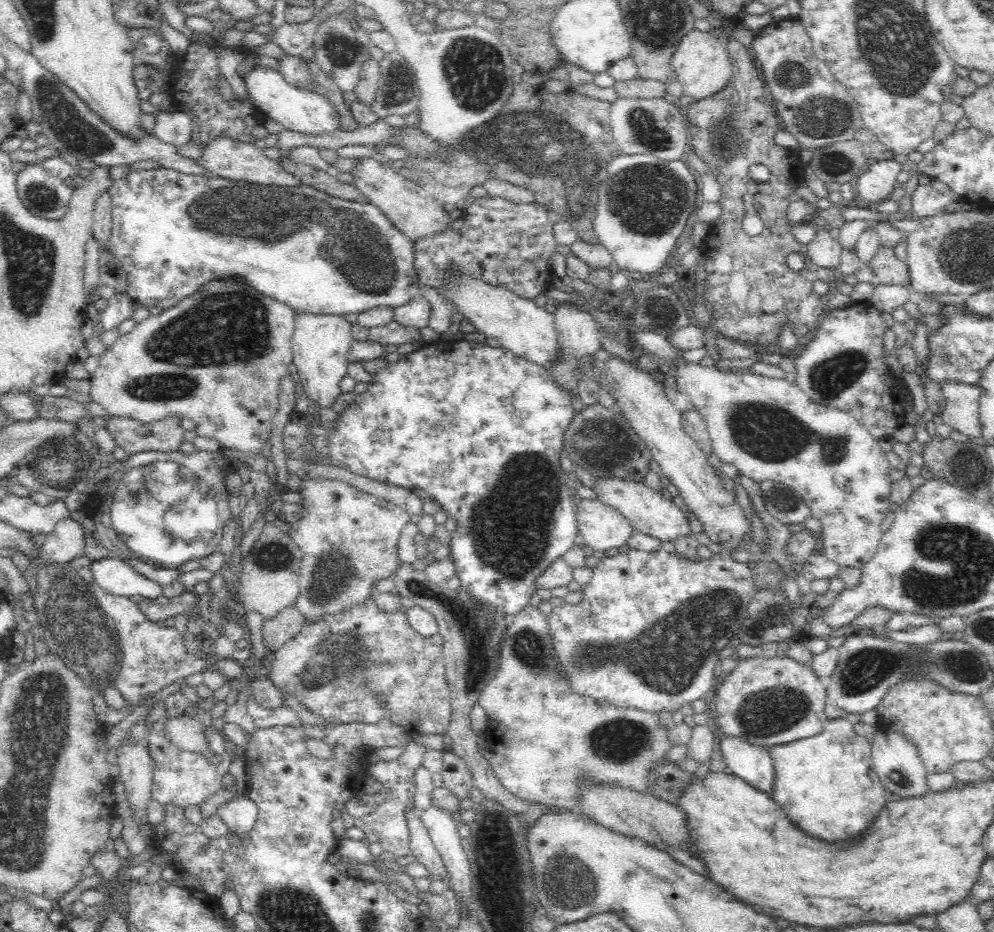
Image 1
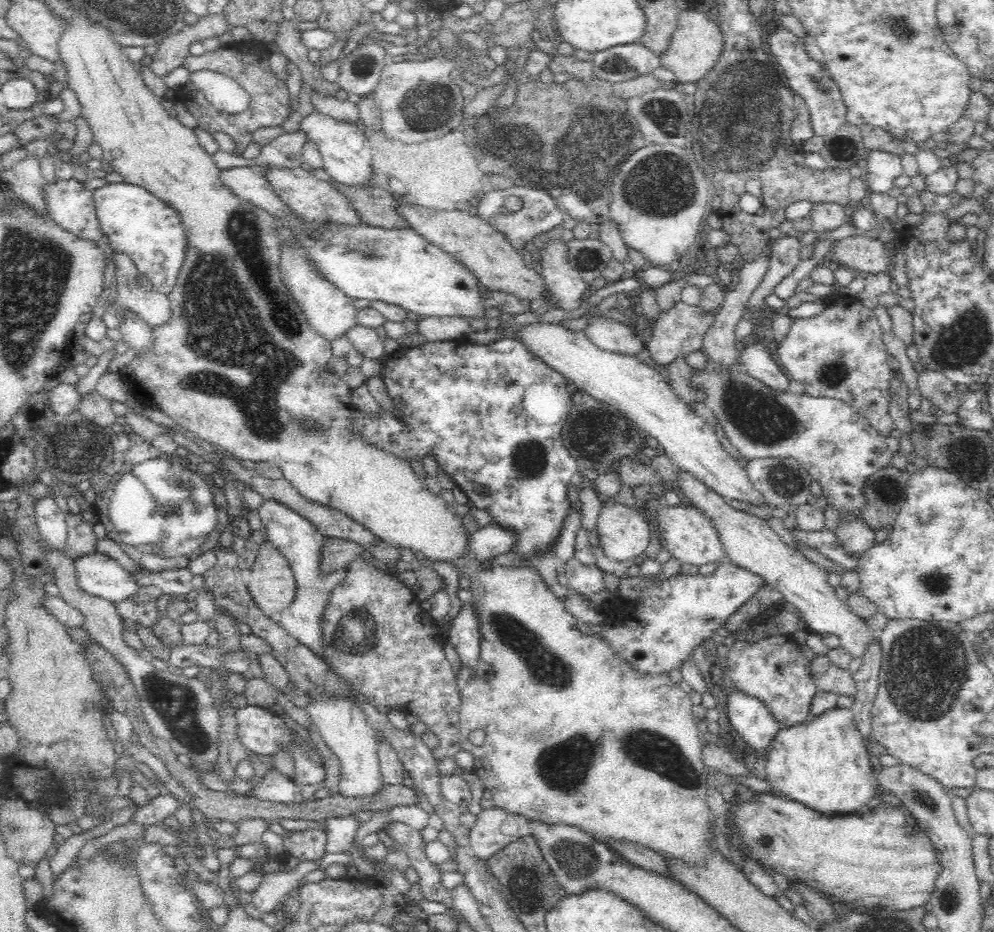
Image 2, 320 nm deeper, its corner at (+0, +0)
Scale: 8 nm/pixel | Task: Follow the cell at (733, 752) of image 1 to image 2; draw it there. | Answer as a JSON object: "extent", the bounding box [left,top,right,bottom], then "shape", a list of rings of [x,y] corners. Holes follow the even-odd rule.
{"extent":[727,690,780,758],"shape":[[[729,690],[727,706],[730,726],[740,740],[759,758],[768,755],[780,730],[769,710],[759,700],[735,690]]]}

